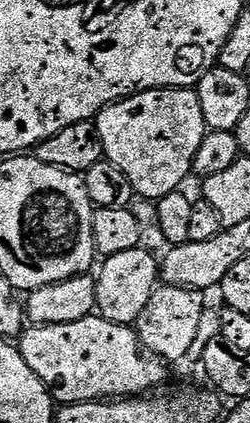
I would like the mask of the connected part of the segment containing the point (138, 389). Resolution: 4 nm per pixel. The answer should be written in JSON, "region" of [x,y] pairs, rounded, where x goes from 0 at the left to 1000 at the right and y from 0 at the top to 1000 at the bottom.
{"region":[[[372,745],[312,754],[312,764],[232,764],[100,775],[72,806],[88,849],[168,896],[168,905],[240,953],[296,948],[408,948],[604,931],[672,891],[676,865],[576,823],[556,792],[524,768],[440,764],[420,749]]]}

